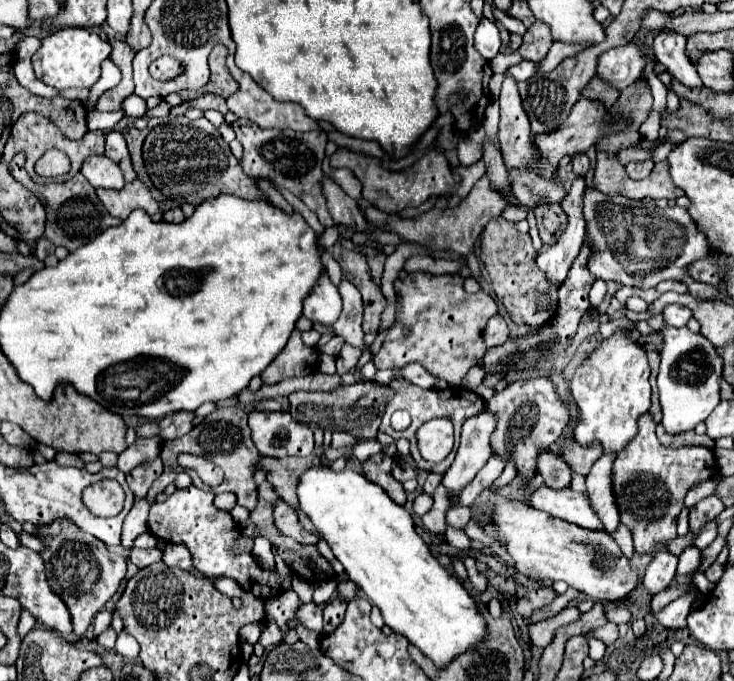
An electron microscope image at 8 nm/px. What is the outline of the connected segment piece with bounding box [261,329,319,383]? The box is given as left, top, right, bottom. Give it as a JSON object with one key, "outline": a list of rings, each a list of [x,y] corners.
{"outline":[[[293,331],[285,349],[271,361],[271,365],[261,373],[263,383],[277,383],[281,377],[303,377],[317,371],[319,351],[315,347],[307,347],[301,341],[301,331]]]}

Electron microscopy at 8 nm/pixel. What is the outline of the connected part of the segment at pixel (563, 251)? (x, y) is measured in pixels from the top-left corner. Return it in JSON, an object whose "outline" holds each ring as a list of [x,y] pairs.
{"outline":[[[577,177],[571,183],[571,191],[561,203],[561,209],[565,211],[565,215],[569,215],[569,225],[565,227],[565,233],[561,233],[557,243],[547,247],[537,257],[539,269],[545,271],[551,281],[557,281],[557,283],[565,281],[569,267],[583,245],[585,219],[581,217],[581,197],[585,197],[585,189],[587,189],[587,183],[583,177]]]}

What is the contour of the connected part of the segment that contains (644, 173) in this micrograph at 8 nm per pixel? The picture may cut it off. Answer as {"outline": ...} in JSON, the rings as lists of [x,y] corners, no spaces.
{"outline":[[[631,161],[625,165],[625,171],[631,179],[645,179],[653,169],[653,161]]]}

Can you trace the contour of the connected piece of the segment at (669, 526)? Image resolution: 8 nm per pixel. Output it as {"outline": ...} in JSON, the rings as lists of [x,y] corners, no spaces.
{"outline":[[[643,413],[637,421],[639,431],[637,437],[633,437],[633,441],[629,441],[629,445],[617,455],[615,459],[615,497],[617,497],[617,505],[621,511],[621,523],[625,523],[631,533],[633,533],[633,543],[635,549],[639,553],[647,553],[647,555],[655,555],[657,551],[665,551],[661,541],[673,539],[675,533],[675,525],[677,525],[677,517],[683,509],[683,499],[687,495],[687,491],[693,487],[693,483],[703,483],[711,477],[717,475],[717,459],[713,449],[703,447],[703,445],[693,445],[693,447],[679,447],[679,449],[667,449],[659,443],[657,435],[655,435],[655,421],[649,413]]]}

